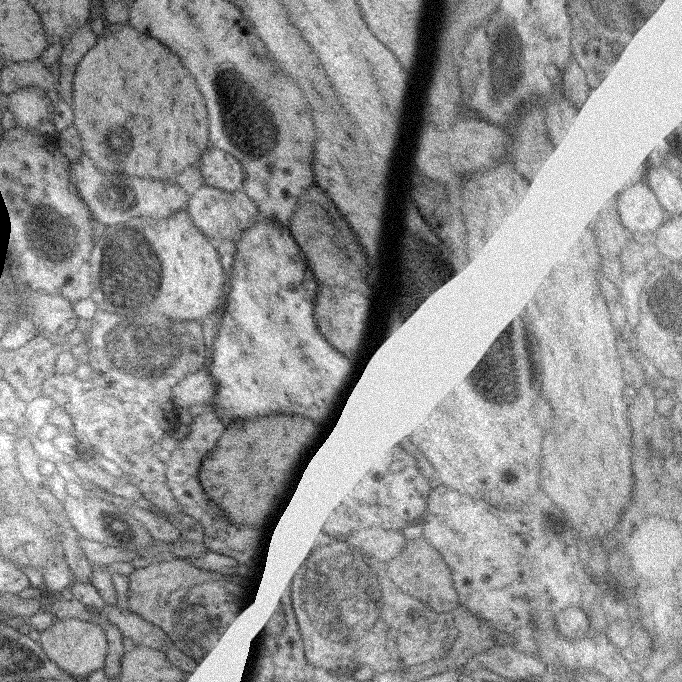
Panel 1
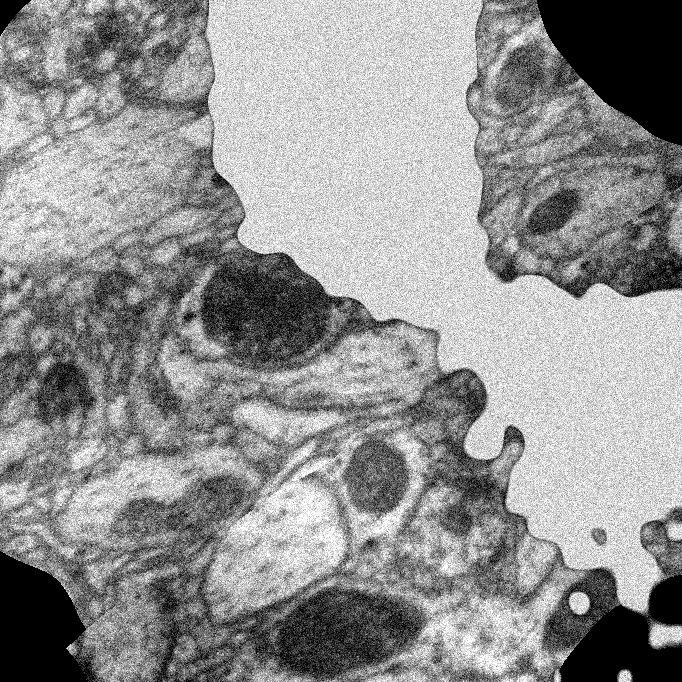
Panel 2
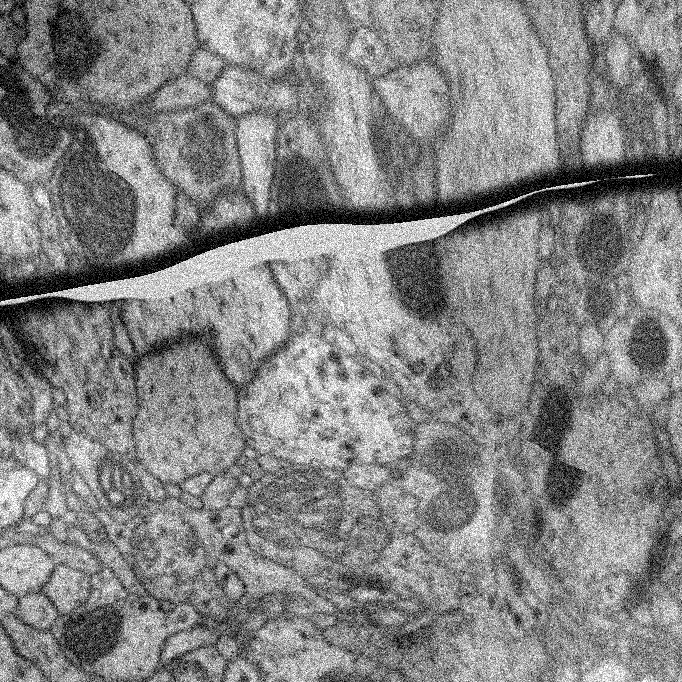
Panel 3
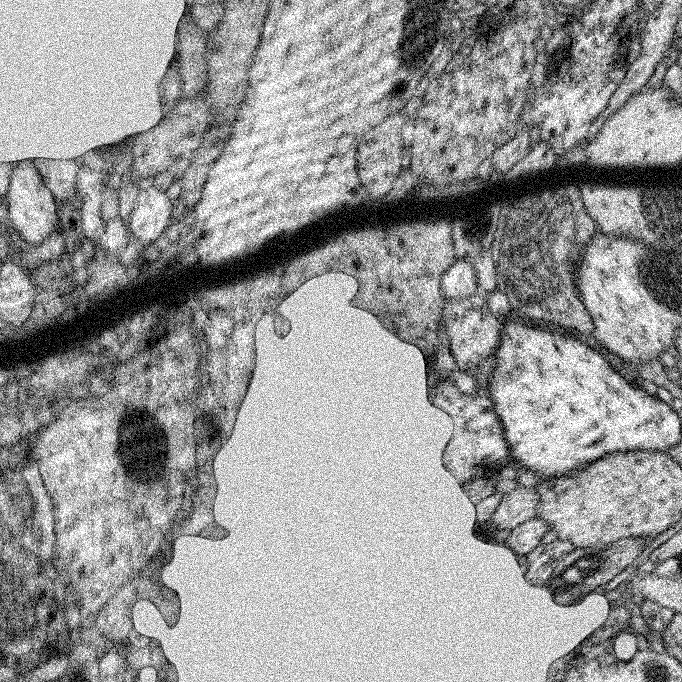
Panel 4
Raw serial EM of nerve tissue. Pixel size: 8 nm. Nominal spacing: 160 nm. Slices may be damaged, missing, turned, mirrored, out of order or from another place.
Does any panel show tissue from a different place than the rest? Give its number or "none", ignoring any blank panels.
2

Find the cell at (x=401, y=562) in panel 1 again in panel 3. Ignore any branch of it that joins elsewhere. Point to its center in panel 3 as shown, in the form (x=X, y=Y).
(x=398, y=506)

